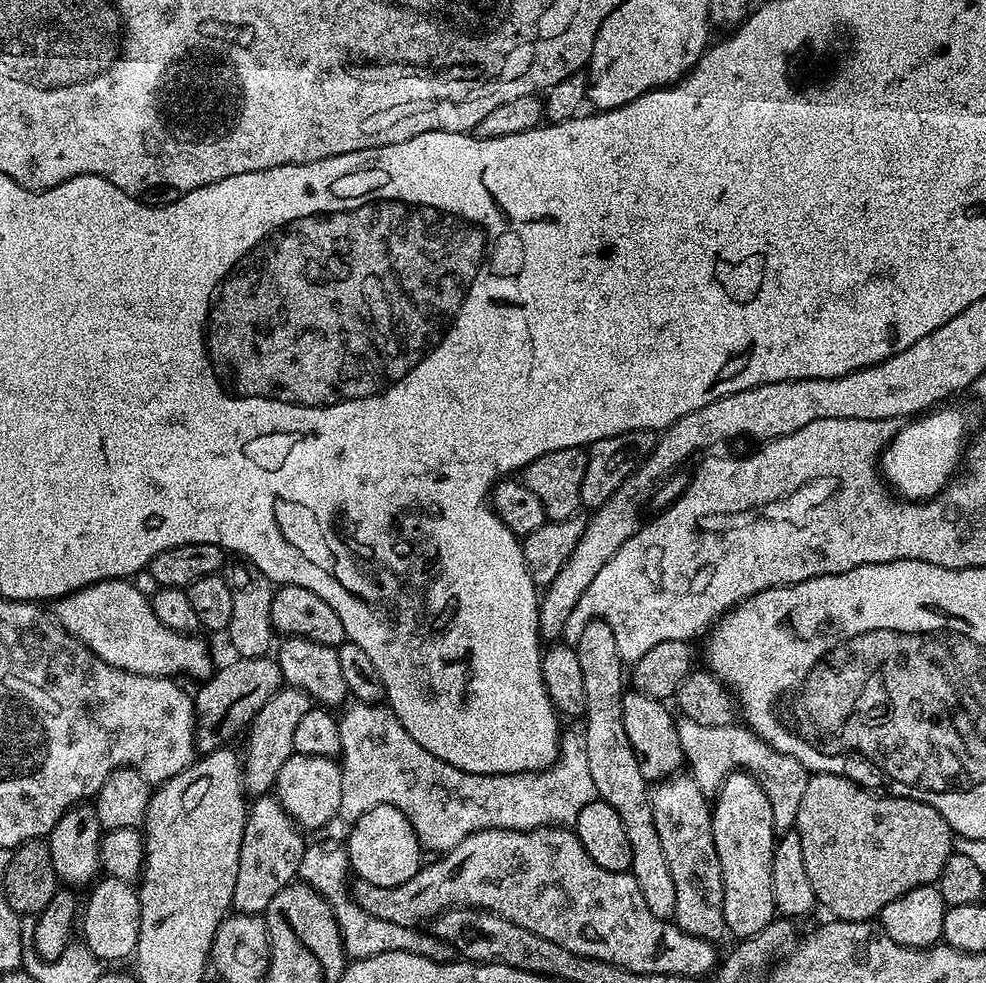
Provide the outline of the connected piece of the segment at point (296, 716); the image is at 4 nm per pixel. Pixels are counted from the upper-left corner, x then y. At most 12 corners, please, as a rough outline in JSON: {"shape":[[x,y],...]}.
{"shape":[[281,686],[246,729],[249,797],[275,789],[294,755],[294,729],[313,706]]}

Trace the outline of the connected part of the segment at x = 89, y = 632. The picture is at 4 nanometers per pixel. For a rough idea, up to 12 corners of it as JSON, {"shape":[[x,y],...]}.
{"shape":[[131,579],[50,612],[102,662],[203,682],[207,642],[154,618]]}

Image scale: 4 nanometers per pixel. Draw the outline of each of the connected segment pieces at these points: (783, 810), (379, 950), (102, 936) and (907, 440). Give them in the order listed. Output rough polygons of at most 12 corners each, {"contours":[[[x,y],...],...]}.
{"contours":[[[677,719],[687,771],[719,790],[749,772],[777,833],[793,831],[810,775],[751,727]],[[341,841],[309,843],[298,876],[331,906],[349,961],[453,963],[431,931],[382,922],[350,891]],[[105,875],[84,904],[87,949],[100,962],[133,955],[140,893]],[[940,406],[899,429],[878,465],[897,497],[952,483],[968,416]]]}

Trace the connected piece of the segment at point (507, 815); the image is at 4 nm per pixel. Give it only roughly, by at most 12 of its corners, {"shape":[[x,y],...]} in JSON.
{"shape":[[392,709],[339,717],[342,782],[421,849],[481,828],[575,825],[597,799],[579,731],[541,772],[470,774]]}

